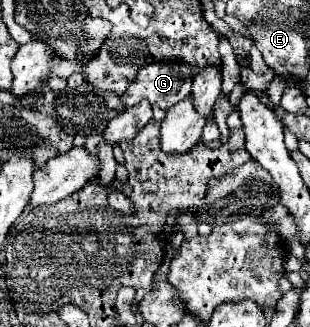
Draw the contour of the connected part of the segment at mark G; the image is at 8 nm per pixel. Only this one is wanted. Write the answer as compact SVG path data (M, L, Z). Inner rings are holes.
M150 63L150 65L142 67L142 71L138 71L134 83L130 83L128 91L122 95L122 101L126 107L134 107L142 99L148 99L150 105L156 105L160 109L168 109L174 103L178 103L190 95L192 79L194 79L192 69L188 69L182 63Z

